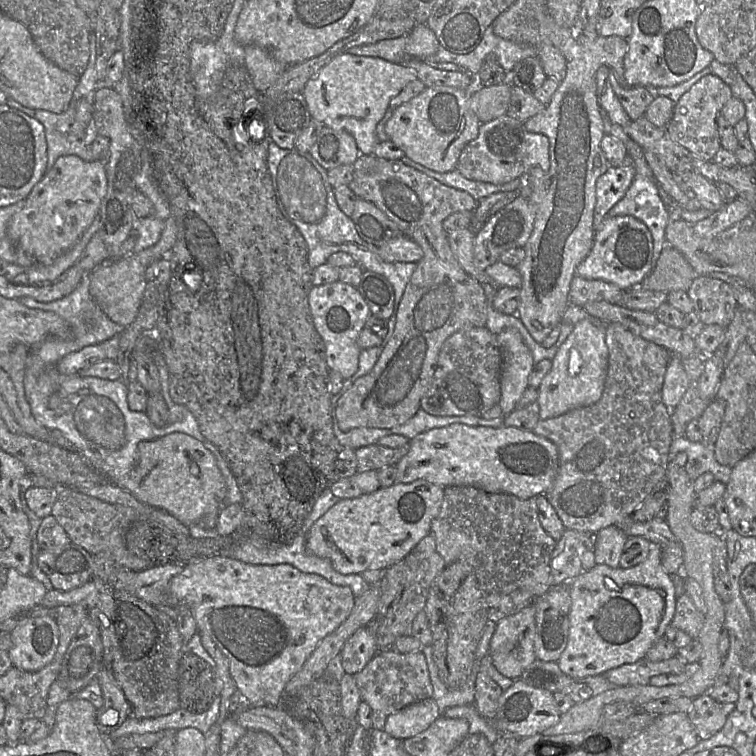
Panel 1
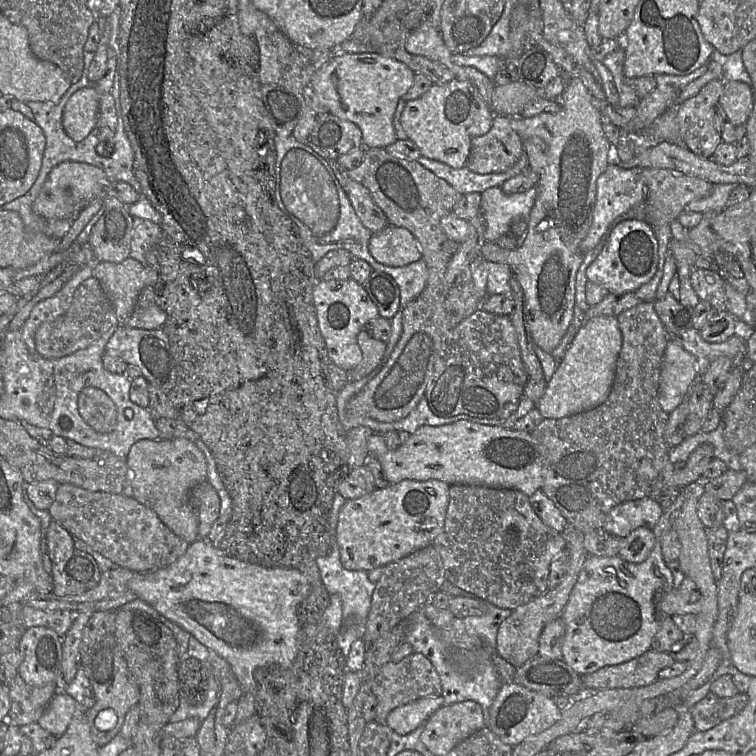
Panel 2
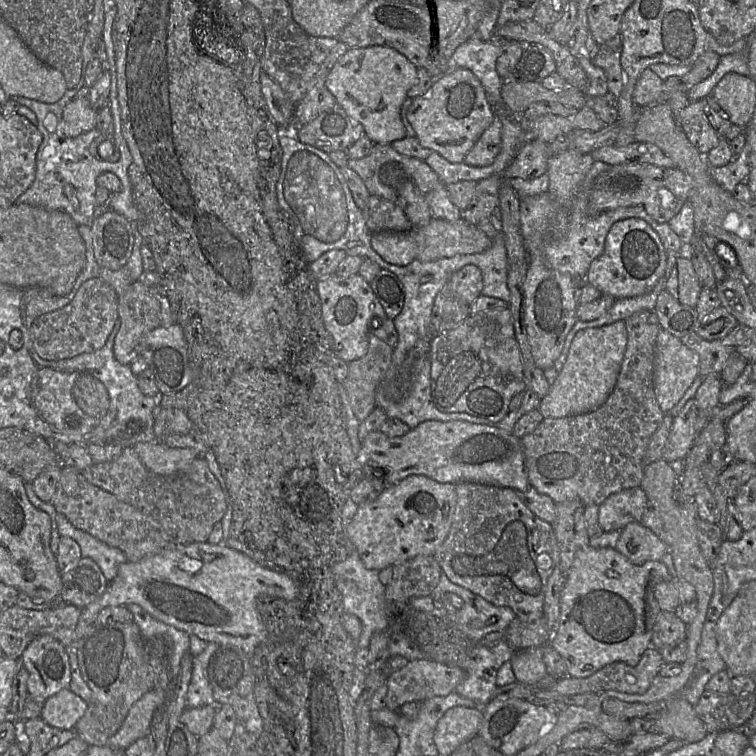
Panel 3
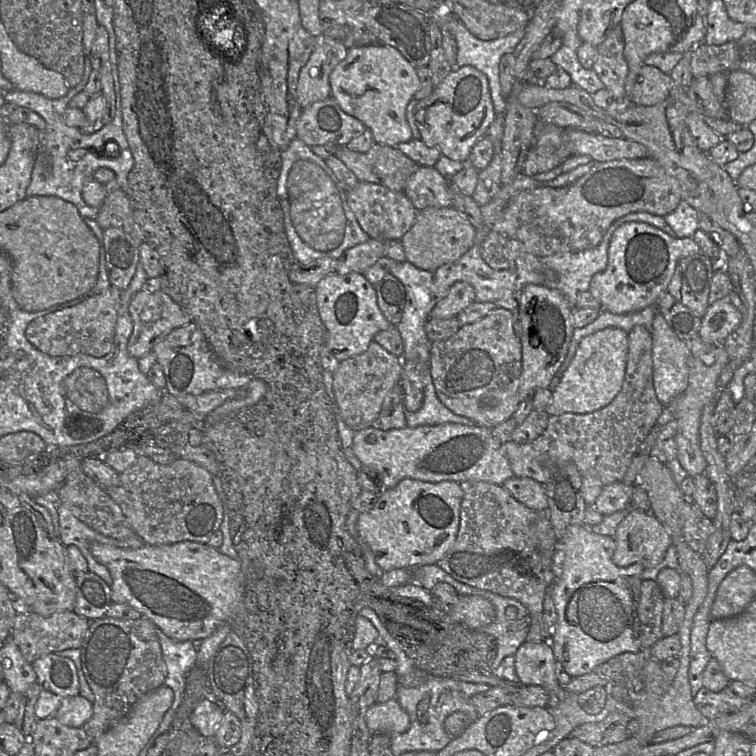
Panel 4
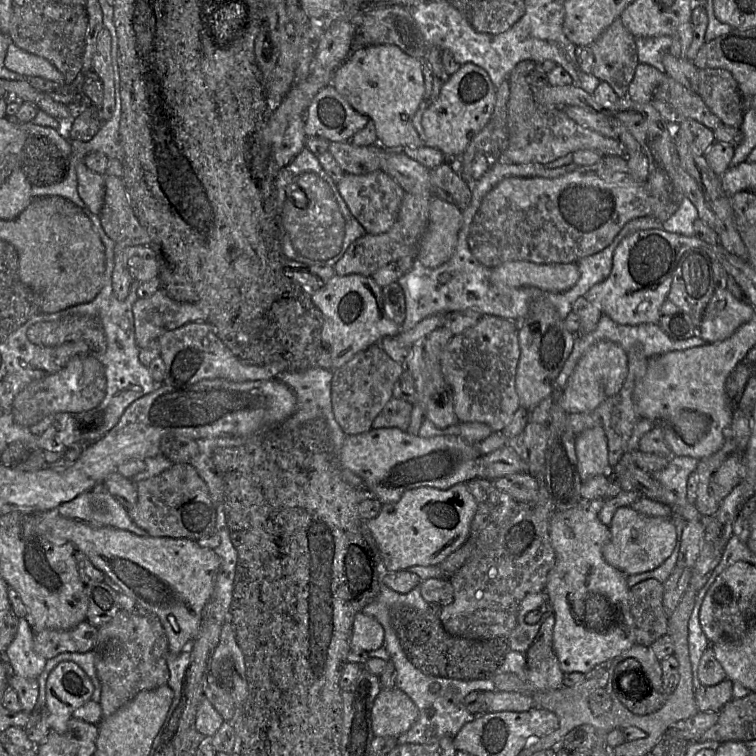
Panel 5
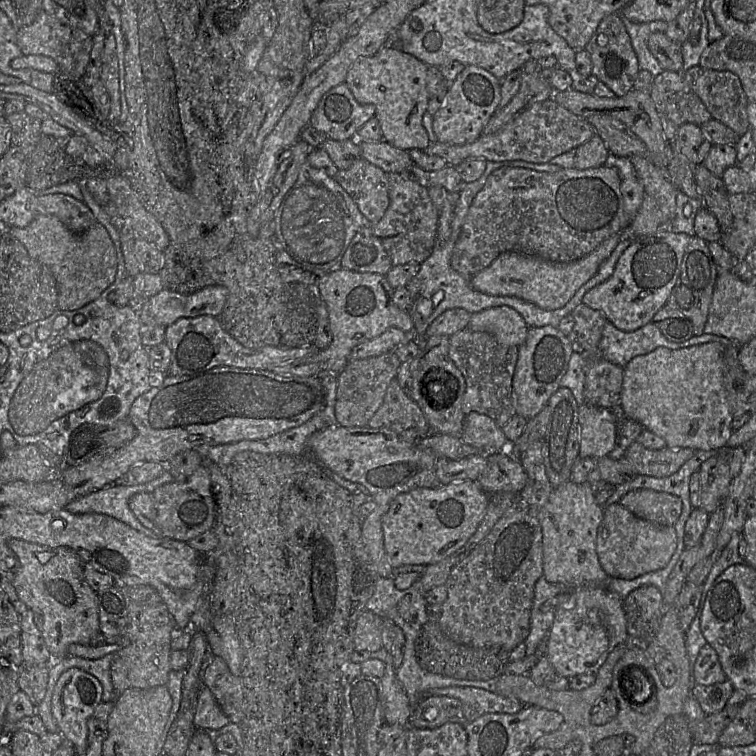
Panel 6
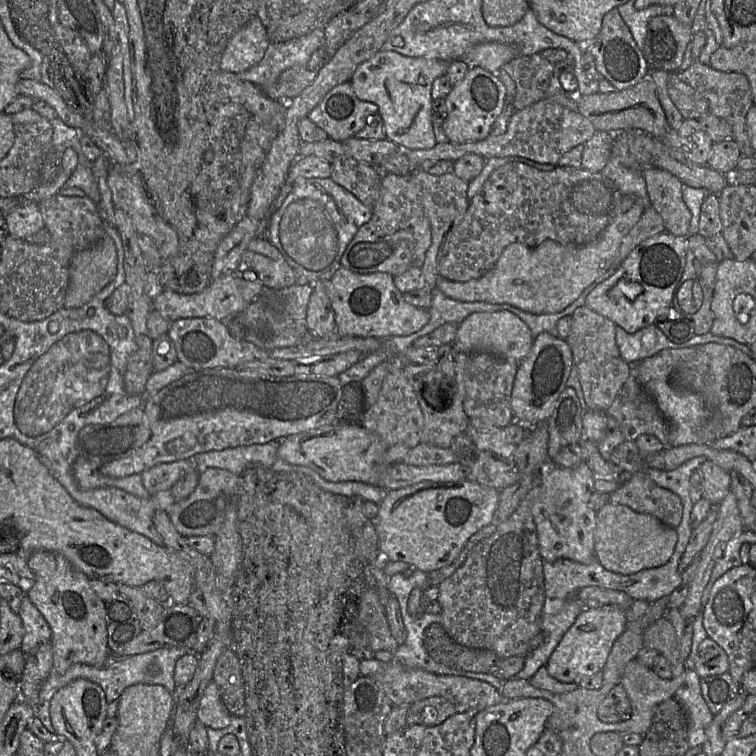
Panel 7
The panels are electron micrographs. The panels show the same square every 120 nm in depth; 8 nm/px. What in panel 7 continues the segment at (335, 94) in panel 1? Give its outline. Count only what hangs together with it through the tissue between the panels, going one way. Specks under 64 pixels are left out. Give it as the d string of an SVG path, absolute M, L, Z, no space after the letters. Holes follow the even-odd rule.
M380 50L357 67L350 83L360 100L378 106L378 115L381 117L386 139L396 143L402 150L431 149L437 144L432 125L431 88L436 78L446 75L448 65L449 62L442 60L409 57L394 51Z

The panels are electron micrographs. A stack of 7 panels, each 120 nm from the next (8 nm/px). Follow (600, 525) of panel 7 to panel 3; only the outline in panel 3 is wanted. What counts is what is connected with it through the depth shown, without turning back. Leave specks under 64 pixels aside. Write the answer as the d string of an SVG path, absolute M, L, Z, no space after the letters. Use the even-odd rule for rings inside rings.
M630 522L621 531L615 549L634 565L660 561L668 546L640 522Z

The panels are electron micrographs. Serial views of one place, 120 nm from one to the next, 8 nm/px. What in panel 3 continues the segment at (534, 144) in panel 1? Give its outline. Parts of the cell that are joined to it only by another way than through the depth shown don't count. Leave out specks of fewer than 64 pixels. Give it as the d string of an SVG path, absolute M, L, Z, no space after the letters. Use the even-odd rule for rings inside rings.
M494 117L492 125L481 135L466 155L465 163L475 167L492 165L502 148L502 121Z

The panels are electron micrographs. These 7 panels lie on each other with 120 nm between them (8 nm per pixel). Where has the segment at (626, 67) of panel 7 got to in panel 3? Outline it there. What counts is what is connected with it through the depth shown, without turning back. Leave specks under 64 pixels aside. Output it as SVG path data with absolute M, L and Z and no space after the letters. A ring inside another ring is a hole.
M619 33L613 39L600 46L593 63L600 67L608 80L608 92L618 99L624 89L625 76L621 65L623 52L622 36Z

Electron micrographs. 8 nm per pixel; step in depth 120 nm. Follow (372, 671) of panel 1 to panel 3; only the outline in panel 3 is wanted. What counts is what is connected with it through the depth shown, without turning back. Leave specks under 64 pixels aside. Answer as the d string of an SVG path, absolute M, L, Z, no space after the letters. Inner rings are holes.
M427 659L408 661L402 668L390 672L387 676L385 707L398 711L407 702L423 701L435 696L445 696L454 691L464 677L465 673L458 667L449 667Z

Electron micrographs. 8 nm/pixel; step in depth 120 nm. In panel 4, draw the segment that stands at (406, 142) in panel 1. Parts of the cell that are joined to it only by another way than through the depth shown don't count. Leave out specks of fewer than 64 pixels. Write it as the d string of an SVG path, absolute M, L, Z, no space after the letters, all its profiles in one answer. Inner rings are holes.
M470 65L454 68L438 86L434 87L429 97L417 103L414 117L416 126L421 132L421 139L427 146L438 148L442 155L454 161L468 161L472 149L481 138L487 136L490 126L497 117L492 102L488 78Z

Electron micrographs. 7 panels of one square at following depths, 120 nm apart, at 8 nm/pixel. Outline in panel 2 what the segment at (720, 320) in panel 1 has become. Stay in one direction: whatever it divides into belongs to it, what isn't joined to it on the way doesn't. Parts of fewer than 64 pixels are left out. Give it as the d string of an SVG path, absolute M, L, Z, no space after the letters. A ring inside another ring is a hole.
M694 268L690 281L699 300L709 302L715 312L726 311L726 283L718 270Z

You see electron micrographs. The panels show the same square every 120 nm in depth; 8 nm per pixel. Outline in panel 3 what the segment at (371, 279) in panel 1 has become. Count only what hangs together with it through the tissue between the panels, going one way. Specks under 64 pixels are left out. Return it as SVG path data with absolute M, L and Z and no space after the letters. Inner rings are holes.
M382 269L370 286L386 317L393 321L402 311L405 302L405 289L401 281L392 272Z

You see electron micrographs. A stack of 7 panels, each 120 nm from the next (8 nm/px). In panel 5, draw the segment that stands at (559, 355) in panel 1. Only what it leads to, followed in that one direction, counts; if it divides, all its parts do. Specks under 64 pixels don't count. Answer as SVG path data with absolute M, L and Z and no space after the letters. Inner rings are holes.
M601 340L579 359L564 390L556 395L558 404L567 413L584 413L598 408L607 398L616 395L628 374L627 353L616 343Z

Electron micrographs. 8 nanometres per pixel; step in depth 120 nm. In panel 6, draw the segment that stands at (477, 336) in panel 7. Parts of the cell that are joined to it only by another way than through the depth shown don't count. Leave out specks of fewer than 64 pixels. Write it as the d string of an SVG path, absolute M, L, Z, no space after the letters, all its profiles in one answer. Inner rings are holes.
M501 306L472 314L466 329L487 332L502 345L520 347L529 327L517 311Z

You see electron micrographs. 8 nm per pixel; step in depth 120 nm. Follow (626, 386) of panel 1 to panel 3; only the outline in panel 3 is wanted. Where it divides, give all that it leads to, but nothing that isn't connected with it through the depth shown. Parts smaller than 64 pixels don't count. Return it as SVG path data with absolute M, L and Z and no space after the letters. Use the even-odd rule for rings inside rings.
M641 310L625 319L627 346L616 386L598 409L575 416L544 418L538 427L521 438L530 486L557 503L578 499L583 505L600 505L610 495L640 487L644 476L644 456L649 441L661 425L661 410L654 390L656 340L661 326L654 311Z

